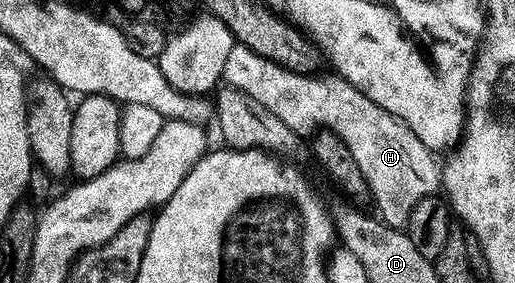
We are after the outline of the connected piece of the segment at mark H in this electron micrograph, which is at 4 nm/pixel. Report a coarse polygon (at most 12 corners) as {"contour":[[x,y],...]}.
{"contour":[[236,44],[226,84],[300,135],[335,132],[378,216],[406,230],[441,165],[338,75]]}

